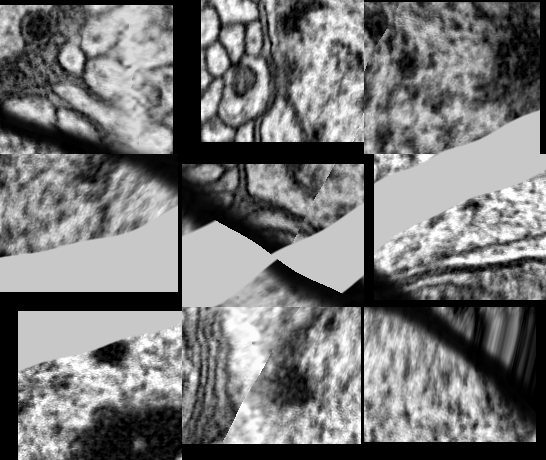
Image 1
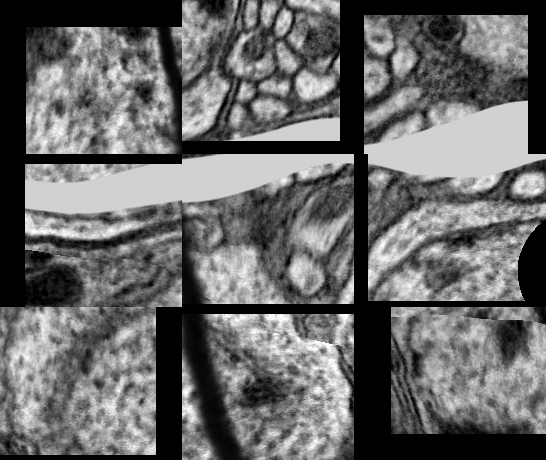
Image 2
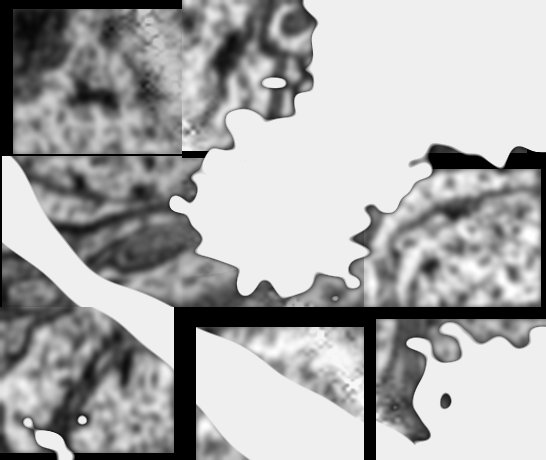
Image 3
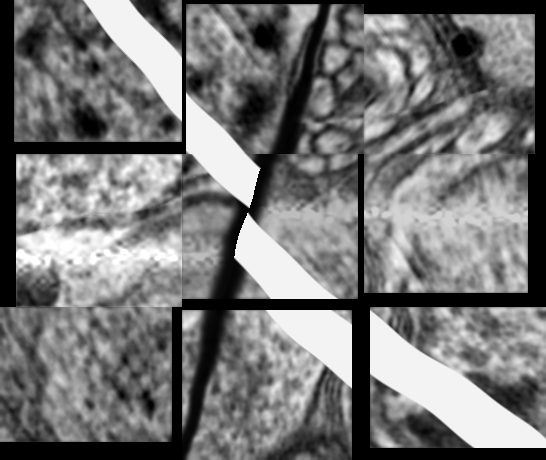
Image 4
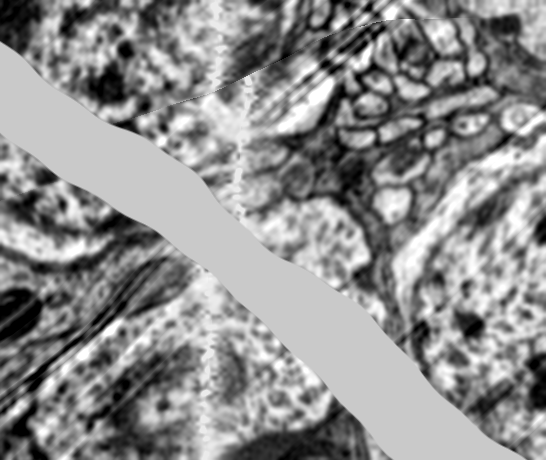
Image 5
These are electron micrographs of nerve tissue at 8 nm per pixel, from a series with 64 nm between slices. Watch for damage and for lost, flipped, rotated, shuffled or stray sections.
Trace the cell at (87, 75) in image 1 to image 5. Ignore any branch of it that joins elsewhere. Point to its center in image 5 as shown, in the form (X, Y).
(447, 73)

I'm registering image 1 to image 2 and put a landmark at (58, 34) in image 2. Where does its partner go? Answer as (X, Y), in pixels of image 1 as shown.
(489, 76)

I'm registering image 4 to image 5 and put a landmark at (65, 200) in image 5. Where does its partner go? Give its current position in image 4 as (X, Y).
(50, 205)

